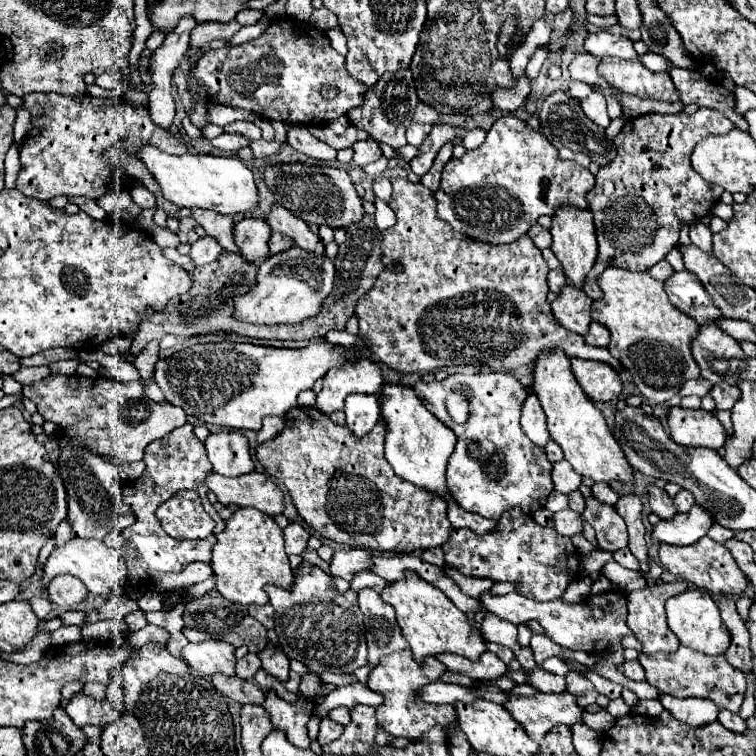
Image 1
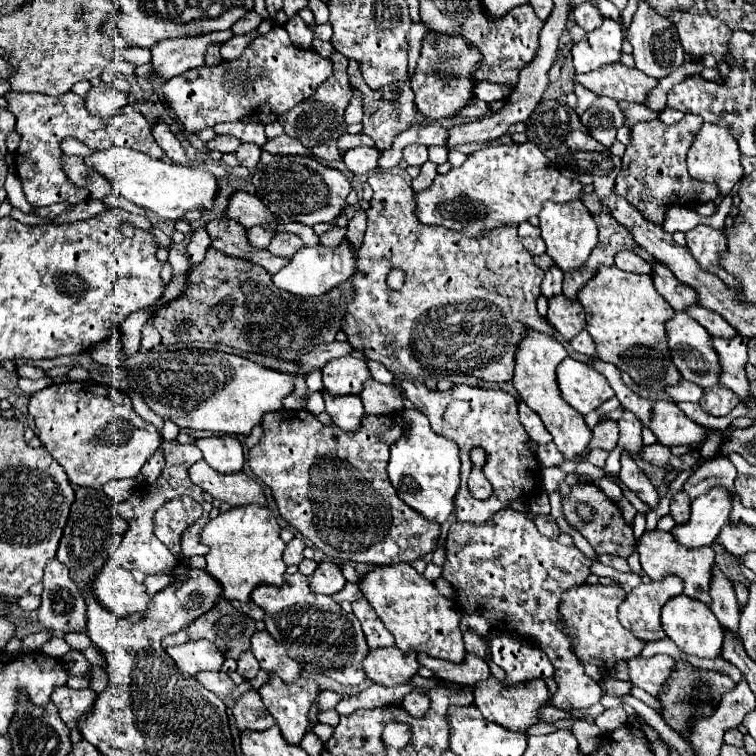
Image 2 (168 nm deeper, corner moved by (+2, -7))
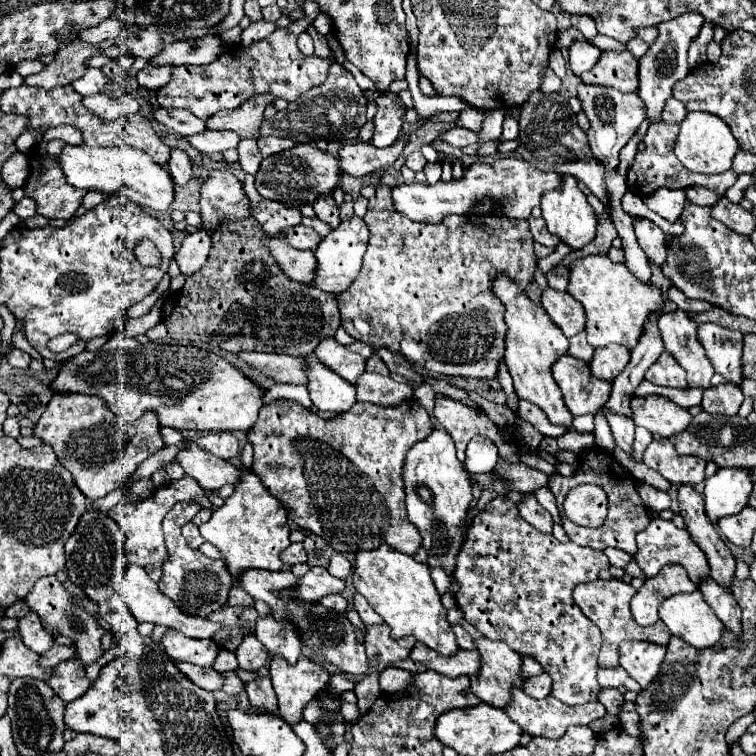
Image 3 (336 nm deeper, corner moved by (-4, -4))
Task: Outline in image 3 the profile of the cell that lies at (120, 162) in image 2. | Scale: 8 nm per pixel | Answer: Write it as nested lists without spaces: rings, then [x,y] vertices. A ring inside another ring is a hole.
[[[66,145],[62,155],[58,157],[60,167],[64,169],[64,175],[70,185],[80,189],[96,189],[108,195],[122,195],[142,207],[154,209],[154,211],[166,211],[170,203],[174,201],[174,179],[172,175],[154,163],[148,153],[136,147],[102,147],[94,149],[88,145]]]

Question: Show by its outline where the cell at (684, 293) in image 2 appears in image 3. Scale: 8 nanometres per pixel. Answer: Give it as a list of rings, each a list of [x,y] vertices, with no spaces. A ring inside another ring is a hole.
[[[638,219],[634,223],[634,231],[638,237],[638,243],[642,251],[646,253],[648,261],[656,267],[662,267],[666,263],[666,251],[668,251],[668,239],[662,233],[660,227],[656,227],[650,219]]]

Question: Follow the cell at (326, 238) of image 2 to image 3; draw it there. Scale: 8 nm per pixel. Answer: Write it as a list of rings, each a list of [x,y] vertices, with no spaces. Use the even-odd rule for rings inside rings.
[[[332,197],[316,199],[314,211],[316,211],[316,217],[320,221],[324,221],[326,225],[330,225],[332,229],[336,229],[340,225],[340,213],[338,213],[338,207],[336,207],[336,203],[334,203]]]

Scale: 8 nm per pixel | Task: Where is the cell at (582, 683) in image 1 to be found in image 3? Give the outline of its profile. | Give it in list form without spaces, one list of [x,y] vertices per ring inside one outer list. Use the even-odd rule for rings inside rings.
[[[496,497],[490,501],[472,521],[468,535],[456,555],[454,577],[460,585],[456,593],[456,603],[462,609],[468,623],[488,639],[498,639],[508,643],[518,655],[536,657],[544,671],[552,677],[552,695],[566,705],[584,705],[598,699],[600,685],[596,681],[598,671],[598,651],[600,651],[600,629],[580,611],[572,599],[572,589],[578,583],[596,581],[602,569],[610,569],[608,559],[588,547],[576,543],[560,543],[554,535],[544,535],[526,523],[516,505],[510,499]]]

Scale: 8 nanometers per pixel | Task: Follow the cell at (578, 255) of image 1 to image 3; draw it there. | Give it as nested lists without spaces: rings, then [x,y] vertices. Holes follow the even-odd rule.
[[[564,175],[562,179],[564,179],[564,187],[560,187],[560,191],[544,193],[544,199],[540,203],[542,217],[552,235],[556,235],[562,243],[566,243],[572,249],[582,249],[588,243],[592,243],[596,237],[596,225],[598,225],[596,213],[586,201],[586,195],[578,189],[578,181],[572,175]]]

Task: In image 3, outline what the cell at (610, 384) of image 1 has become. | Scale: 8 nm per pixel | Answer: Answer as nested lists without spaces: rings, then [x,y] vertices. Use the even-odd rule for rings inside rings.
[[[572,355],[560,357],[558,363],[552,365],[552,375],[572,415],[596,413],[612,393],[612,383],[594,377],[588,363]]]

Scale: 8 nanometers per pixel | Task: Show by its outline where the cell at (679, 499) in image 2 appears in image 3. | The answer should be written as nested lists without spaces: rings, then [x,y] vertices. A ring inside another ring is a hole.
[[[680,485],[678,489],[678,503],[680,503],[680,515],[684,517],[686,531],[690,537],[698,543],[698,547],[706,553],[712,579],[724,587],[732,589],[732,577],[734,577],[734,557],[722,537],[718,535],[716,527],[710,523],[710,519],[704,515],[704,499],[692,485]]]

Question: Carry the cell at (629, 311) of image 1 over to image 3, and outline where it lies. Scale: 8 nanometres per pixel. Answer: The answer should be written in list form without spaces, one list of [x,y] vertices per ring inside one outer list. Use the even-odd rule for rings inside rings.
[[[590,255],[576,261],[572,267],[568,293],[584,305],[586,333],[592,347],[618,343],[632,351],[638,345],[650,315],[660,315],[664,309],[664,295],[654,283],[642,283],[628,271],[626,265],[612,263],[606,255]]]

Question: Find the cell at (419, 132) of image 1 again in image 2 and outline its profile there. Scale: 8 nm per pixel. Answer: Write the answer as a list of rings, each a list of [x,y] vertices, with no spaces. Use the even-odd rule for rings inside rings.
[[[410,144],[410,146],[404,148],[404,160],[410,166],[422,166],[428,160],[428,148],[418,146],[418,144]]]

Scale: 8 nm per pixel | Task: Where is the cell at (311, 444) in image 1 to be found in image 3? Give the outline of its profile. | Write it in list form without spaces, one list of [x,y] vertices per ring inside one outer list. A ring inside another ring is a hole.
[[[416,399],[396,407],[356,403],[352,411],[336,415],[334,419],[322,419],[294,401],[274,401],[260,409],[258,421],[252,431],[248,431],[248,441],[254,445],[252,473],[256,473],[264,487],[280,499],[296,525],[326,539],[334,551],[372,551],[386,543],[394,551],[414,555],[422,547],[422,537],[406,515],[400,467],[408,447],[418,439],[424,439],[428,431],[432,431],[430,415]]]

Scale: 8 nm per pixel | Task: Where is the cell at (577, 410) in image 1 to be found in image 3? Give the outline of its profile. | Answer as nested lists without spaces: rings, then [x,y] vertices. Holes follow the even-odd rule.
[[[502,275],[496,281],[498,283],[494,285],[492,291],[506,305],[504,319],[508,325],[508,335],[506,335],[504,361],[512,375],[516,395],[520,399],[528,399],[530,403],[538,405],[548,415],[550,423],[558,423],[558,425],[566,427],[568,431],[574,431],[574,427],[572,427],[574,415],[568,411],[568,407],[562,399],[562,391],[552,377],[552,365],[556,363],[558,357],[568,353],[568,339],[564,337],[564,333],[560,333],[560,327],[556,327],[556,323],[550,321],[548,313],[538,303],[534,303],[516,283],[512,283],[506,275]]]

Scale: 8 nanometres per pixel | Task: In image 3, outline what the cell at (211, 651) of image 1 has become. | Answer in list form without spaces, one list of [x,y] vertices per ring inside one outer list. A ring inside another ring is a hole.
[[[174,629],[164,635],[162,645],[172,659],[188,661],[200,667],[212,667],[218,657],[218,645],[212,639],[192,639]]]

